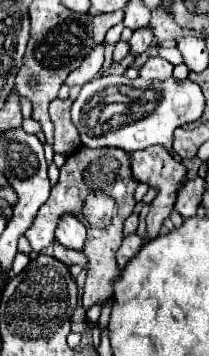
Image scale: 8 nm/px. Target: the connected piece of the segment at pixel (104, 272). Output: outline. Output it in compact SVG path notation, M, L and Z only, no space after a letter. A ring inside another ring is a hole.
M79 147L75 153L67 155L65 165L61 167L61 175L57 185L51 189L49 199L41 205L33 225L25 231L25 237L31 243L33 251L41 251L53 241L53 233L57 229L59 217L65 213L75 215L87 227L87 241L83 247L85 257L89 259L89 271L83 293L83 307L91 307L95 303L105 303L113 295L113 281L121 277L121 269L115 263L115 251L123 241L123 221L133 213L137 181L131 175L131 155L121 149L89 149Z

